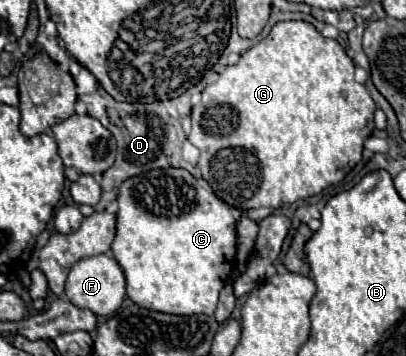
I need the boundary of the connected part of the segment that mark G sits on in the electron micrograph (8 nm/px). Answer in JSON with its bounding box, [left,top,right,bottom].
[188,22,376,210]

